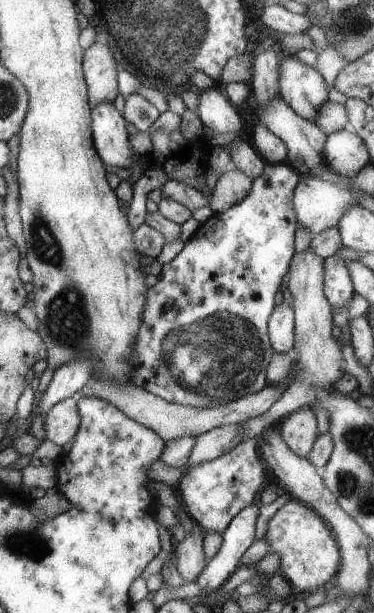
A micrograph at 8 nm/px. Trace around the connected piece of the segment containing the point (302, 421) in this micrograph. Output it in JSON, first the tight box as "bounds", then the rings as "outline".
{"bounds":[279,408,317,457],"outline":[[[301,408],[279,422],[281,437],[287,443],[287,447],[305,457],[309,451],[313,451],[317,437],[317,419],[311,408]]]}

